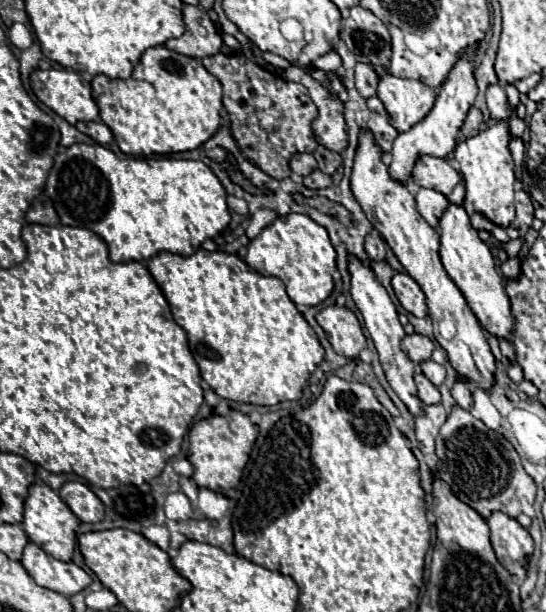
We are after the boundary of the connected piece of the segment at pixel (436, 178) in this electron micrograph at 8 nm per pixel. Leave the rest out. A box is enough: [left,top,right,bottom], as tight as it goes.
[412,156,462,196]

